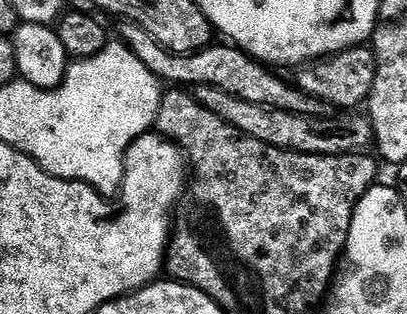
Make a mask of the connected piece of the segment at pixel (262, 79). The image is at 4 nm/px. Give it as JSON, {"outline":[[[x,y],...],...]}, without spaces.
{"outline":[[[128,21],[122,22],[120,26],[120,42],[125,44],[128,51],[135,53],[135,57],[139,57],[139,61],[143,61],[143,65],[147,65],[147,69],[151,69],[153,76],[160,79],[162,84],[172,85],[177,89],[223,89],[223,93],[231,93],[231,97],[240,97],[242,101],[251,101],[251,105],[263,105],[267,109],[279,109],[283,113],[319,116],[326,114],[327,104],[303,93],[292,82],[287,83],[272,75],[275,73],[266,64],[258,63],[240,47],[210,45],[201,48],[200,51],[193,51],[190,55],[176,55],[163,45],[159,45],[159,41],[155,41],[155,37],[147,33],[147,29]]]}

